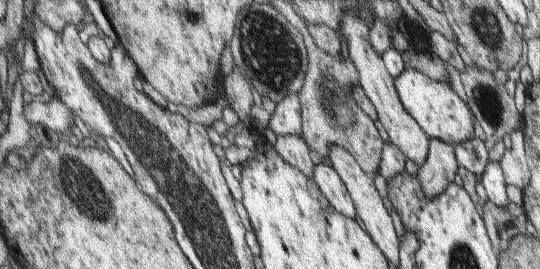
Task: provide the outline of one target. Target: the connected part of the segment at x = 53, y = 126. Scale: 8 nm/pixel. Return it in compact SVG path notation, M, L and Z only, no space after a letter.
M57 96L53 97L51 102L35 100L25 105L24 116L34 128L36 124L40 124L58 134L68 133L71 125L78 123L73 110Z

